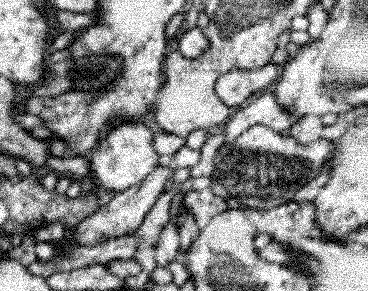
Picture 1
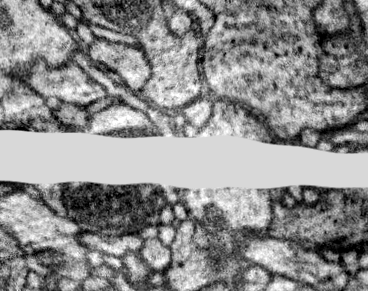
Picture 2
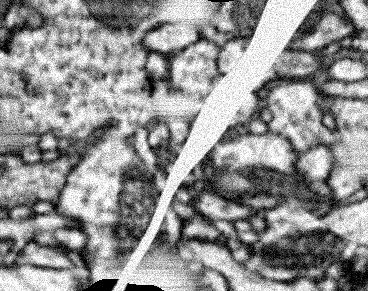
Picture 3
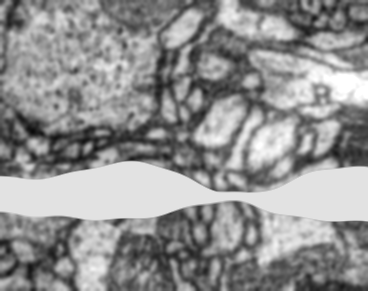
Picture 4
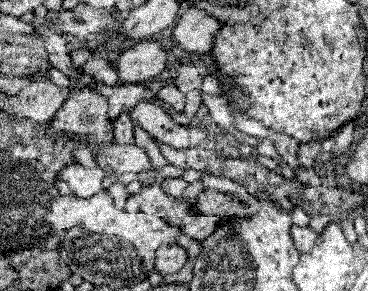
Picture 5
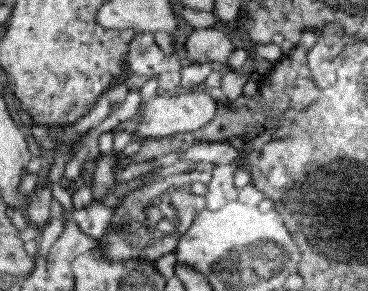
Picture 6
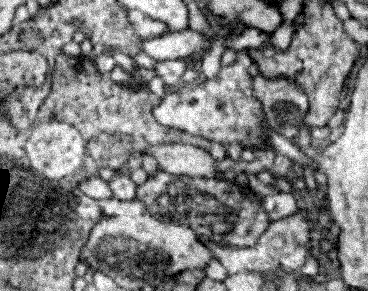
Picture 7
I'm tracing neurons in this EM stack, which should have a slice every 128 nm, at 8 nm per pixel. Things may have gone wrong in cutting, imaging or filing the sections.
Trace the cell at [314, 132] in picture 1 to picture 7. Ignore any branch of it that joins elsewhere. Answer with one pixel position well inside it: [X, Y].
[178, 160]

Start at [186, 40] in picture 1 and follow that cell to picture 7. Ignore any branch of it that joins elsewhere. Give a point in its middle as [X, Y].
[232, 4]

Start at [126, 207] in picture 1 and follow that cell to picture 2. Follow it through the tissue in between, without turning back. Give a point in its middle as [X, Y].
[284, 257]

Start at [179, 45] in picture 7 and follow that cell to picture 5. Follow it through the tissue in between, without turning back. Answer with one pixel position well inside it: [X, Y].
[142, 62]

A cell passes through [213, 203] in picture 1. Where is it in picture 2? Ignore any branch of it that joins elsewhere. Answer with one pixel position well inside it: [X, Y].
[154, 252]

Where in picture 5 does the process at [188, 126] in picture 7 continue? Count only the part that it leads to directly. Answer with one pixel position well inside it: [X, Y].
[151, 116]

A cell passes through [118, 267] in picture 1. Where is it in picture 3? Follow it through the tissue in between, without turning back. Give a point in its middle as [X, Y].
[70, 238]

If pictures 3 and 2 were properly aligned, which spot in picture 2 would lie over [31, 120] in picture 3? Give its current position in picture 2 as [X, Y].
[316, 121]

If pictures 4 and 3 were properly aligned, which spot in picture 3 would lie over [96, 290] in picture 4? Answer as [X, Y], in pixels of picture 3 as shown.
[92, 258]

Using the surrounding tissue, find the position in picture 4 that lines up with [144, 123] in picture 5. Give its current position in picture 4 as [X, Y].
[225, 108]

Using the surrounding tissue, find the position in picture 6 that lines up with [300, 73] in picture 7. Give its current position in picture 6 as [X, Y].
[64, 69]

